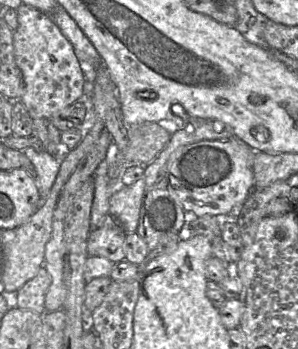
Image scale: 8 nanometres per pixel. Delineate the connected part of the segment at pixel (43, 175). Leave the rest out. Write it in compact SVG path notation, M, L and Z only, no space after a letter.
M26 147L22 152L31 161L36 170L35 183L41 199L49 195L61 166L61 159L52 156L49 152L37 151L32 147Z

